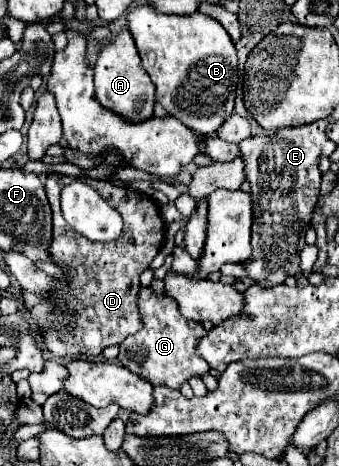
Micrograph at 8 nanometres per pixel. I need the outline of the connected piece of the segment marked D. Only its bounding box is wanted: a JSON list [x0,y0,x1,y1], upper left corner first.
[21,174,165,358]

